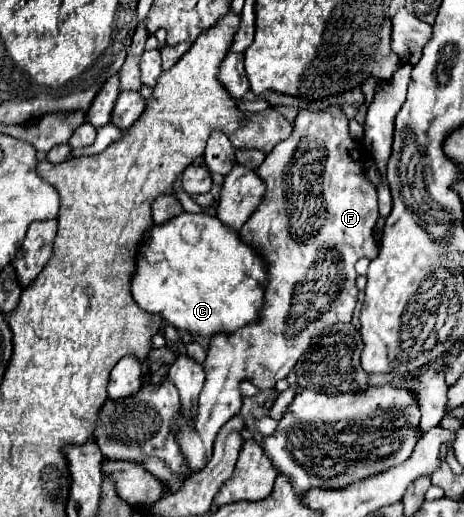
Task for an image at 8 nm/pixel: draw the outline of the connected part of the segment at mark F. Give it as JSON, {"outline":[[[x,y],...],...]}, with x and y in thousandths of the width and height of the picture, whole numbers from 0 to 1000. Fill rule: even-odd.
{"outline":[[[709,205],[696,213],[649,209],[631,232],[627,263],[593,279],[593,286],[554,325],[554,337],[575,356],[575,371],[563,398],[524,433],[515,453],[532,472],[567,487],[580,507],[571,596],[563,603],[563,623],[528,631],[524,638],[511,638],[502,646],[463,646],[455,654],[446,696],[438,704],[446,735],[429,766],[425,809],[416,812],[416,824],[403,824],[390,805],[373,820],[373,836],[412,913],[433,909],[450,894],[459,851],[472,828],[515,797],[519,735],[541,735],[558,754],[593,750],[593,739],[619,731],[644,689],[666,673],[675,650],[692,646],[705,631],[718,631],[726,623],[756,623],[761,615],[761,600],[769,588],[765,507],[774,499],[800,503],[817,491],[817,472],[804,456],[817,406],[813,364],[787,340],[787,313],[795,309],[795,294],[782,286],[778,271],[756,271],[748,236],[752,232],[731,205]]]}

